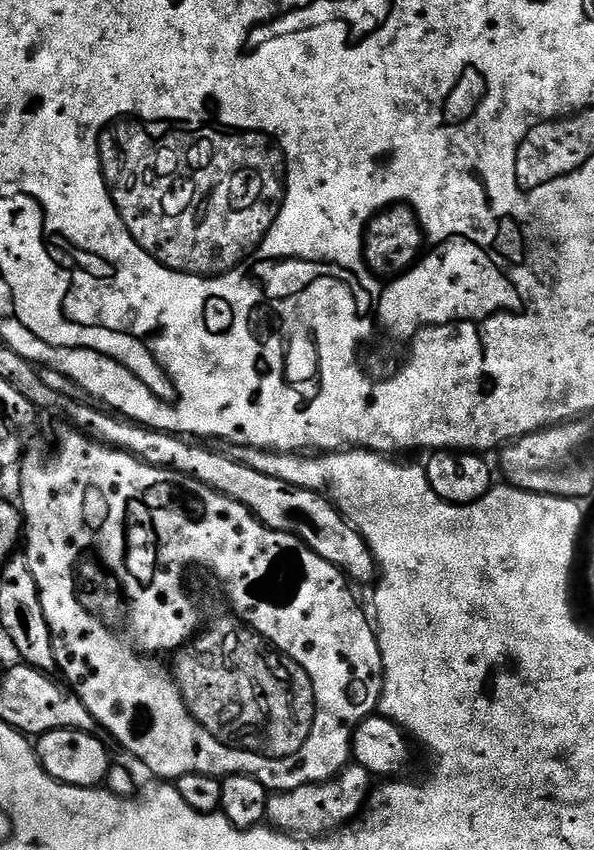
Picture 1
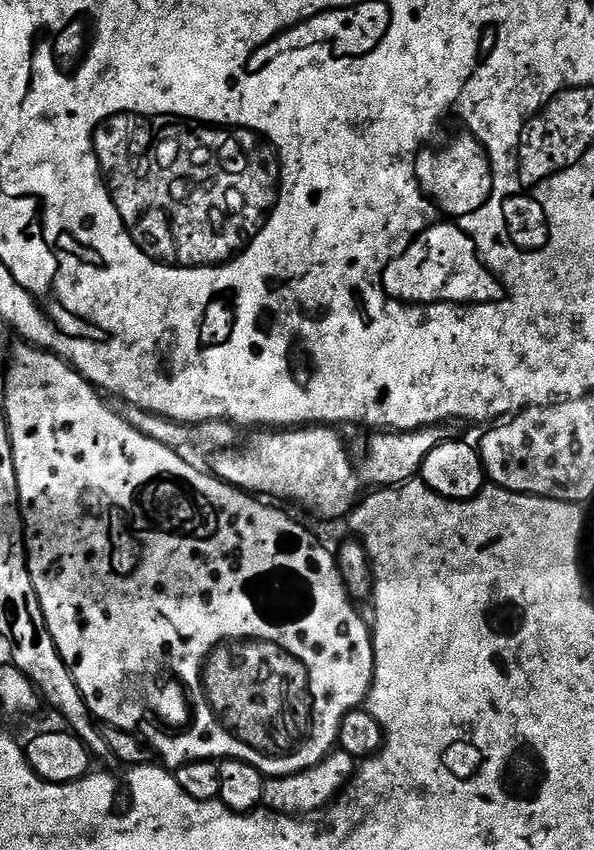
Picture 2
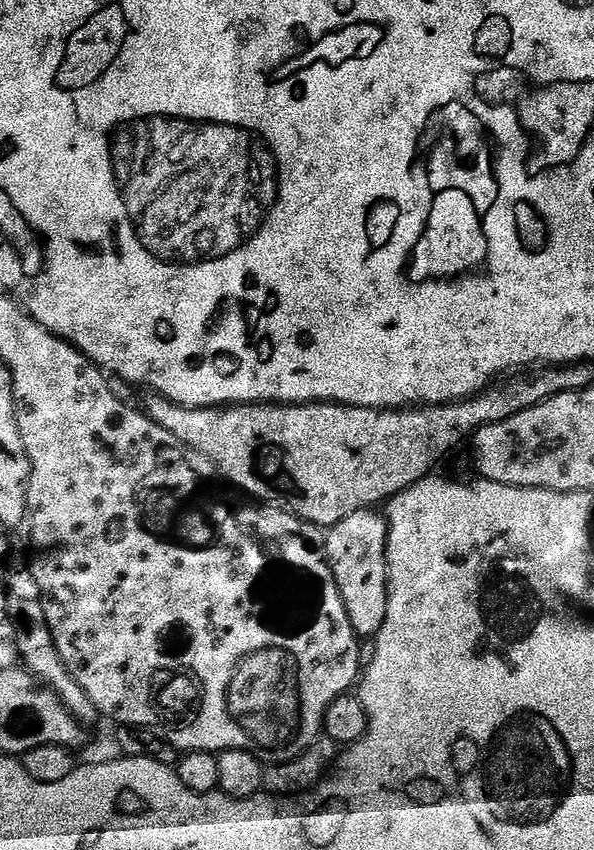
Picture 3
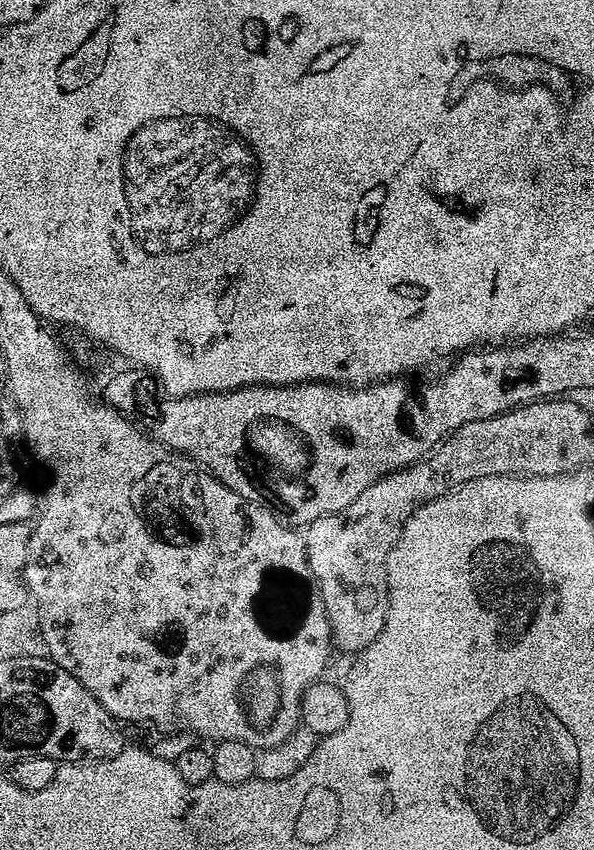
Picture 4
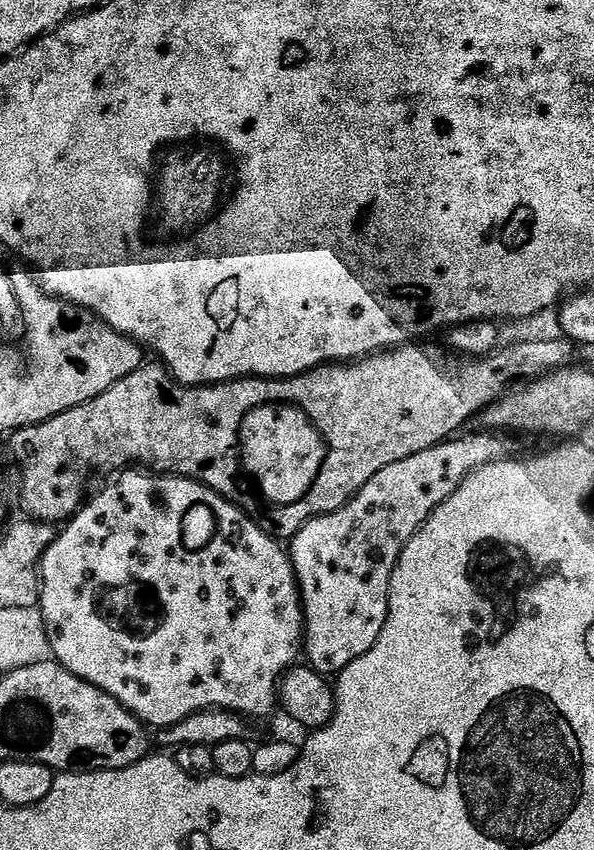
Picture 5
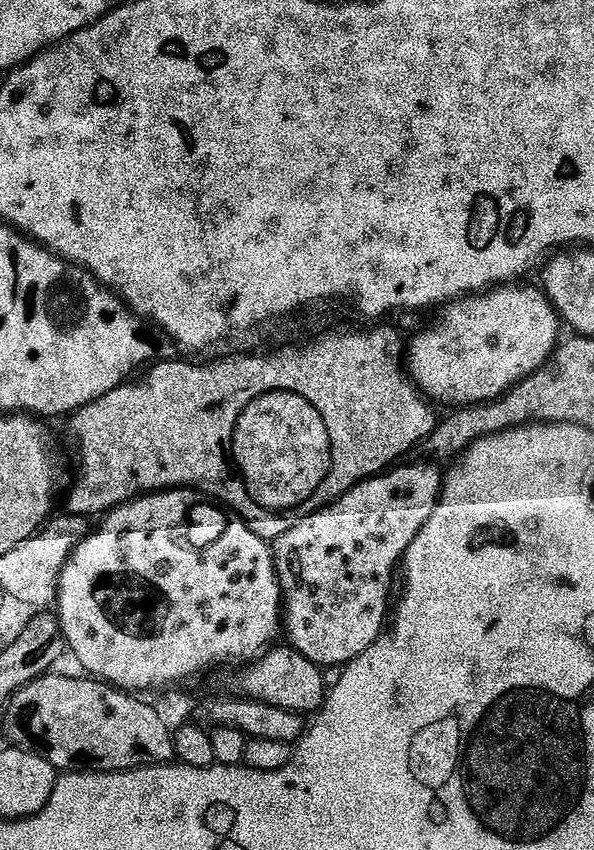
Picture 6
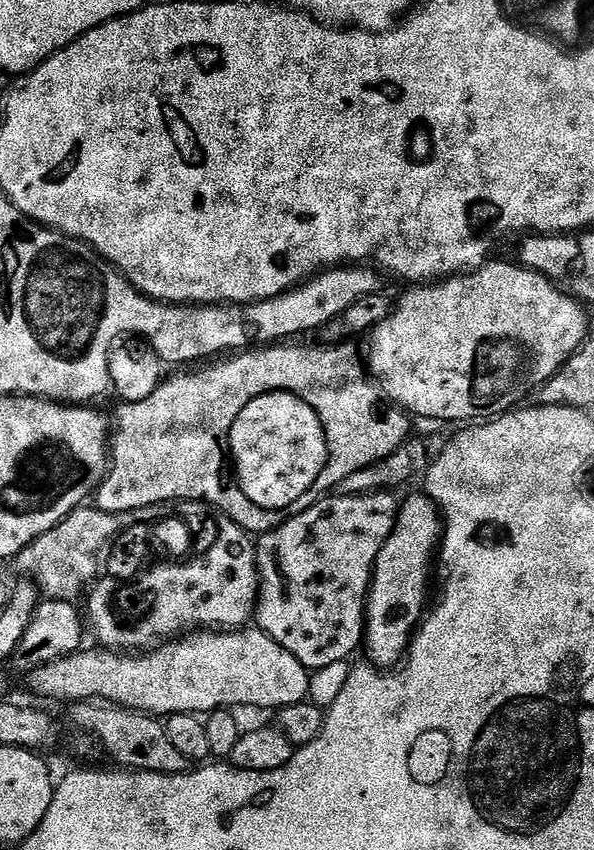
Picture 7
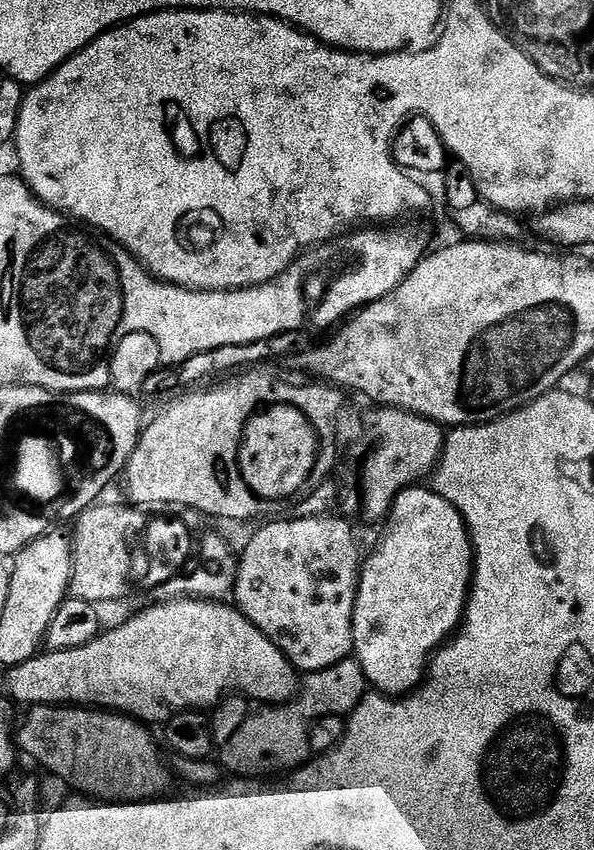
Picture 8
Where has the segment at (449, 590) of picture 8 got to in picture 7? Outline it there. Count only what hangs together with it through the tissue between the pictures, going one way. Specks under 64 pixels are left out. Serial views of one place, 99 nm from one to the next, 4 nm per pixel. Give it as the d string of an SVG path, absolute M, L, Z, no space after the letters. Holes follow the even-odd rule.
M427 495L412 496L400 505L400 512L396 516L396 525L386 538L386 546L376 559L376 569L372 571L372 585L368 591L368 608L364 612L363 647L368 647L367 659L381 670L392 670L405 659L408 645L425 615L424 603L428 600L428 567L432 564L432 551L438 548L442 540L442 512Z

